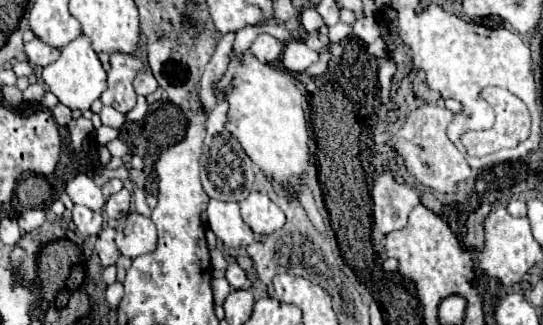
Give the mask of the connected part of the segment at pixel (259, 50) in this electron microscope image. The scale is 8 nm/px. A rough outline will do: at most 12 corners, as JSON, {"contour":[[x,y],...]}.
{"contour":[[268,33],[258,35],[250,51],[262,63],[280,59],[282,45]]}

